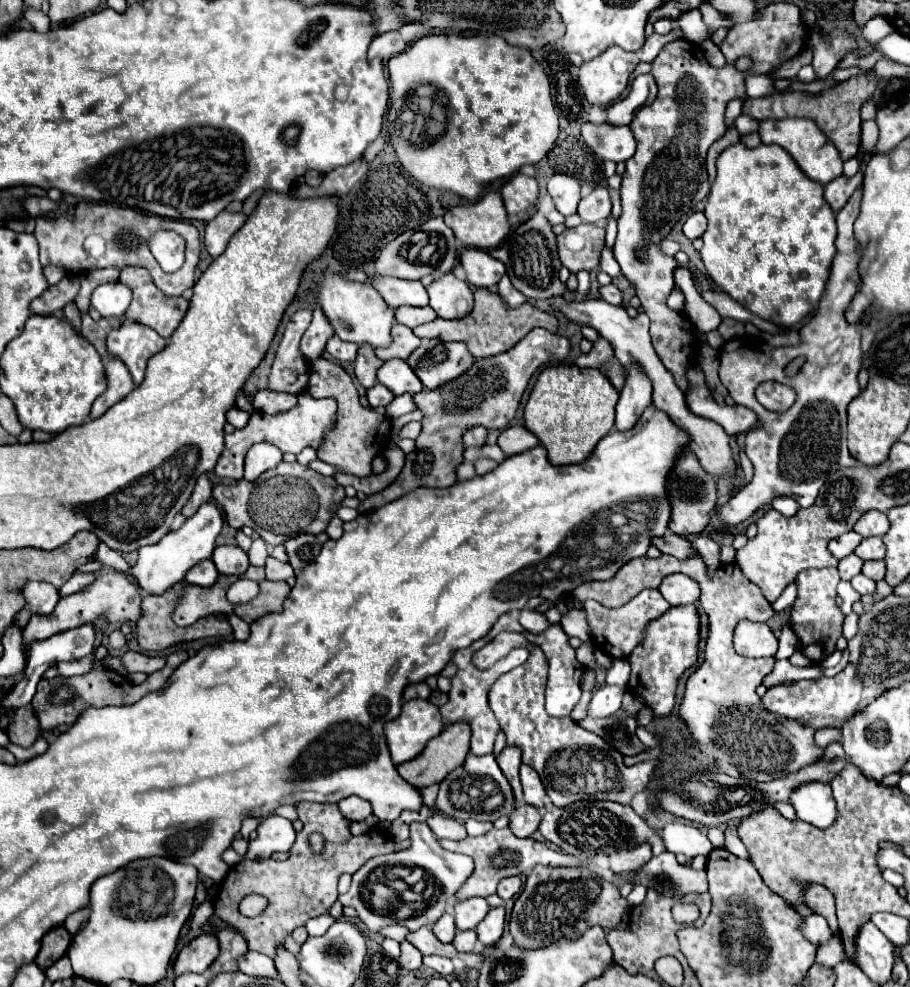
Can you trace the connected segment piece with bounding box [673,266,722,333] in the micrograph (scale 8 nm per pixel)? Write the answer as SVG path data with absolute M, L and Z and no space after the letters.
M675 268L675 284L681 286L683 294L685 294L685 312L689 316L689 320L695 324L695 328L701 332L710 332L718 328L721 323L721 316L713 308L709 306L703 296L697 292L691 272L687 268Z

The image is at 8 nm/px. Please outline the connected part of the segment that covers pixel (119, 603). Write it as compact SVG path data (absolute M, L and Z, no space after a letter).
M101 568L95 572L95 580L85 588L79 590L71 596L65 596L57 602L55 610L49 616L31 616L29 624L23 628L23 638L25 644L33 642L33 640L45 640L61 630L69 630L69 628L77 628L83 624L91 624L99 618L103 618L105 622L137 622L141 616L141 588L137 588L137 580L133 580L133 576L119 572L119 570L111 570L111 568Z

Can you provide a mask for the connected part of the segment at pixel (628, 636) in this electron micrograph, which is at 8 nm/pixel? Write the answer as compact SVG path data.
M643 590L639 592L631 602L619 608L605 608L597 604L595 600L585 602L585 612L587 612L587 622L593 634L593 642L597 642L597 648L607 652L611 658L627 658L633 648L641 642L643 638L643 628L649 620L661 616L669 608L667 600L661 596L659 590Z

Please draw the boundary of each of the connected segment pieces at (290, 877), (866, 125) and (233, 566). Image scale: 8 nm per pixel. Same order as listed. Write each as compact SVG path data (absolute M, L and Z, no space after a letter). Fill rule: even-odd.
M301 802L295 806L297 812L299 812L299 820L303 822L303 830L297 832L297 840L289 852L289 858L283 860L283 862L277 862L277 860L245 860L237 866L233 866L229 870L229 878L223 880L221 884L221 890L217 892L215 896L215 914L229 926L233 926L239 934L243 934L243 938L247 940L247 946L249 950L253 952L261 952L269 958L275 958L277 956L277 948L283 946L283 940L299 926L303 926L307 920L311 918L317 918L321 914L327 914L329 912L329 906L337 900L337 880L341 874L349 872L357 872L369 858L373 856L381 856L381 854L389 854L389 852L395 852L397 846L395 842L391 842L391 838L381 832L379 828L367 832L367 834L361 834L361 836L353 836L349 832L349 820L345 820L337 808L337 804L313 804L313 802ZM317 832L323 836L325 840L325 846L321 852L313 852L311 850L311 844L309 844L309 836ZM249 894L261 894L269 900L269 906L267 910L257 916L257 918L247 918L239 912L239 902L249 896Z
M865 120L863 122L863 150L865 150L865 154L873 154L877 136L879 136L879 130L877 130L875 120Z
M217 546L213 552L213 564L217 566L219 574L245 574L249 568L249 558L239 546Z

